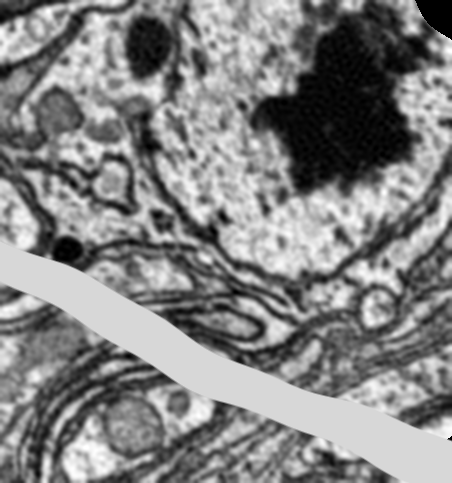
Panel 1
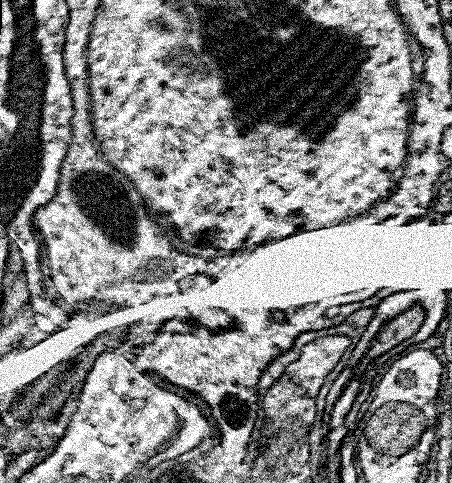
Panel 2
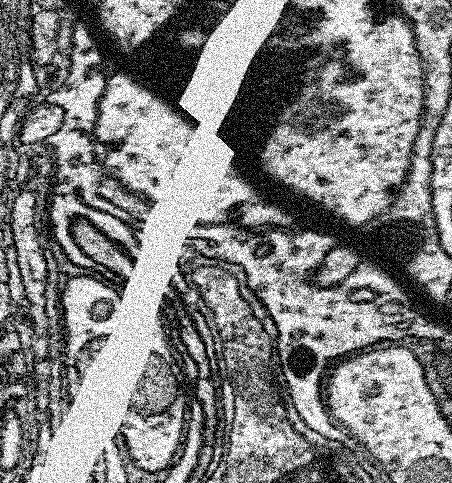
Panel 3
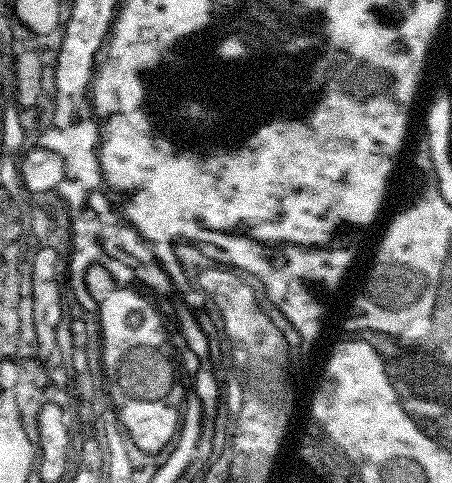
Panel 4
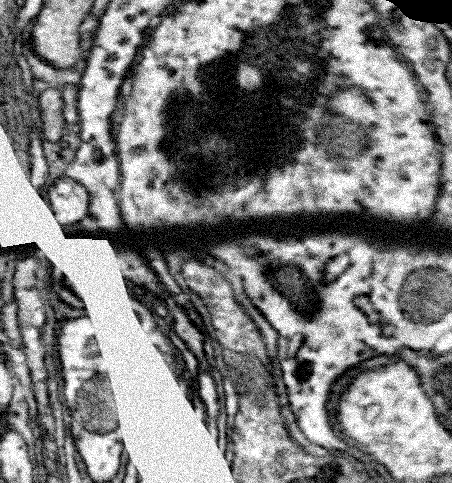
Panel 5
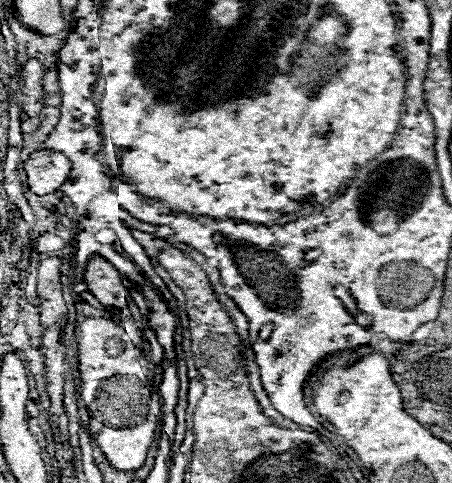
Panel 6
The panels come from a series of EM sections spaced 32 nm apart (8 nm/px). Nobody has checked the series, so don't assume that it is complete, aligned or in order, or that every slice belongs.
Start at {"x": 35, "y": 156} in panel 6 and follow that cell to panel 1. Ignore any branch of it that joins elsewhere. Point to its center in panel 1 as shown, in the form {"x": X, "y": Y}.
{"x": 377, "y": 308}

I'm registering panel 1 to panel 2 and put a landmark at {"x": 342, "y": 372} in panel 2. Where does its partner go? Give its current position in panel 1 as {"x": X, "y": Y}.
{"x": 166, "y": 302}

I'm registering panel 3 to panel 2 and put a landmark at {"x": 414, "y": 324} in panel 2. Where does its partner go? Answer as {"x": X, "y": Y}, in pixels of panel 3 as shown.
{"x": 88, "y": 247}

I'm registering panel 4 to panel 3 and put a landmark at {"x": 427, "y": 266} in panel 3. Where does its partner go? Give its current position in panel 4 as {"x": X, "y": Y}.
{"x": 427, "y": 213}

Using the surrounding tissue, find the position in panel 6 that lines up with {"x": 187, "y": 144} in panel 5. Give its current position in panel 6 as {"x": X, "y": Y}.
{"x": 160, "y": 69}

